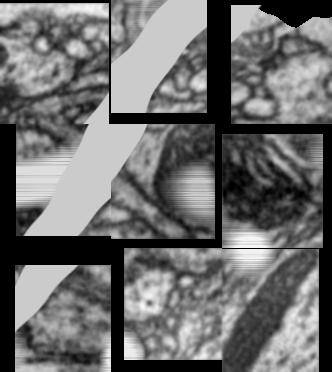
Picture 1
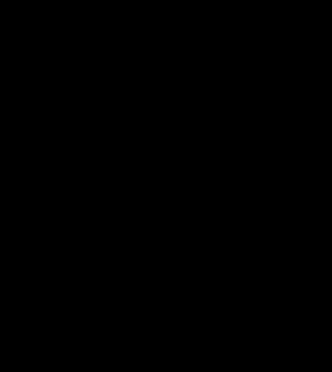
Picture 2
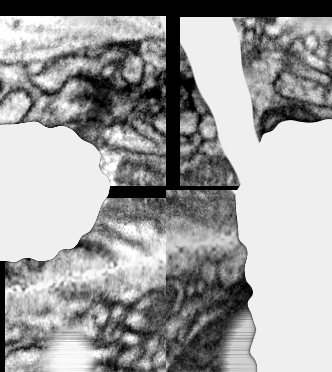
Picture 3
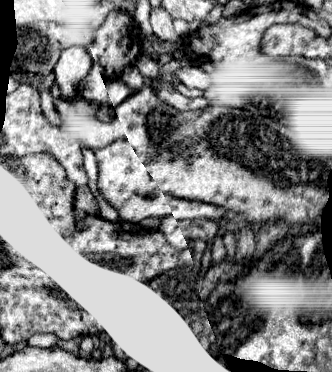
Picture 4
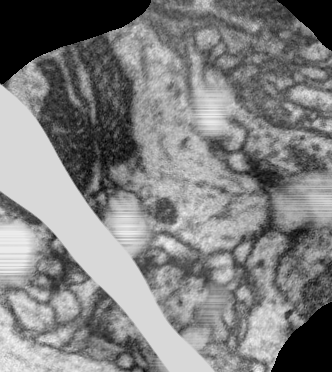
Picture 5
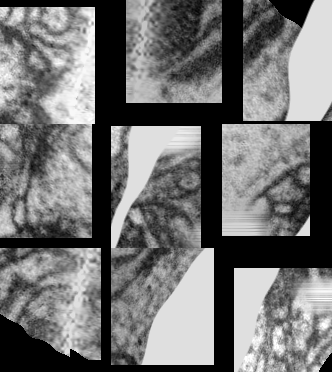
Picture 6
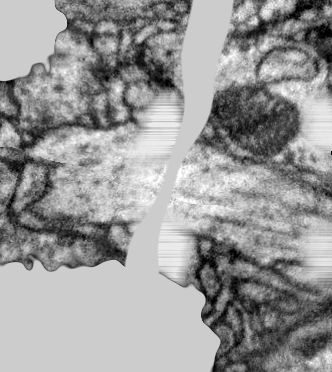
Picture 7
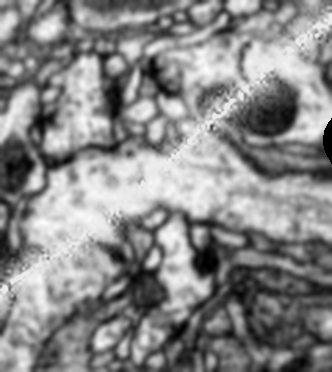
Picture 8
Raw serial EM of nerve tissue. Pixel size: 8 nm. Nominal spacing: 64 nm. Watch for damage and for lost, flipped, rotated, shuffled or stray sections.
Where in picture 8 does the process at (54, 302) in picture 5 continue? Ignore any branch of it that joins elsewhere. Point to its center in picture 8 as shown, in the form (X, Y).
(115, 67)

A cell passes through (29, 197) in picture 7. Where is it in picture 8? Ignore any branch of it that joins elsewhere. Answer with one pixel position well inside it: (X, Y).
(14, 240)

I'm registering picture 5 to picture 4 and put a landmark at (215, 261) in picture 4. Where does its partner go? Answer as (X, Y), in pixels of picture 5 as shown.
(229, 60)

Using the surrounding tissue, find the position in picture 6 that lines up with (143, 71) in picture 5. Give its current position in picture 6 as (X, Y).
(250, 98)

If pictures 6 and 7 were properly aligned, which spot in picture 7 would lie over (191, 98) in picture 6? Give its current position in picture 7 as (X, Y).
(211, 187)

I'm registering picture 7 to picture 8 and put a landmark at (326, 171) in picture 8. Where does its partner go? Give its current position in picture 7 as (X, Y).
(321, 198)

